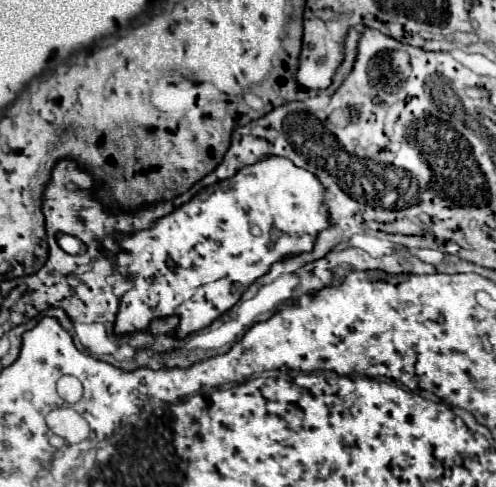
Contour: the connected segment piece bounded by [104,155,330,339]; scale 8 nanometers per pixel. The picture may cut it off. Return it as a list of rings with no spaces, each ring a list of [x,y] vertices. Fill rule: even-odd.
[[[268,155],[256,161],[256,165],[246,165],[240,169],[236,177],[228,177],[228,181],[218,181],[216,185],[206,187],[204,195],[194,195],[188,203],[182,203],[172,213],[164,215],[154,227],[142,229],[138,233],[114,233],[114,247],[104,251],[114,261],[116,271],[134,283],[134,287],[120,297],[114,333],[124,335],[148,331],[150,321],[164,319],[166,315],[176,315],[180,319],[178,327],[174,329],[176,339],[184,339],[190,333],[208,327],[220,315],[230,311],[238,303],[242,291],[250,287],[258,277],[268,273],[272,263],[286,261],[314,249],[320,231],[330,227],[330,217],[324,201],[326,189],[320,185],[320,181],[316,181],[314,173],[292,165],[288,157]],[[252,225],[260,229],[260,235],[250,233]]]

